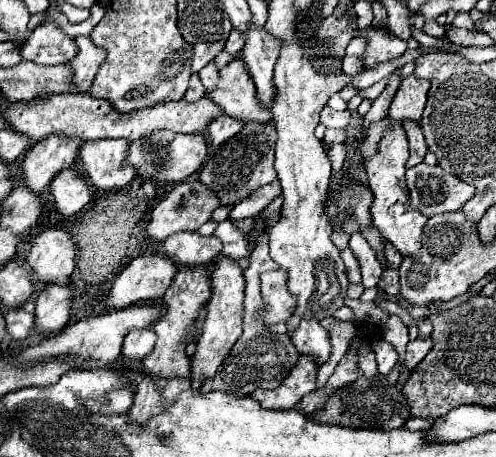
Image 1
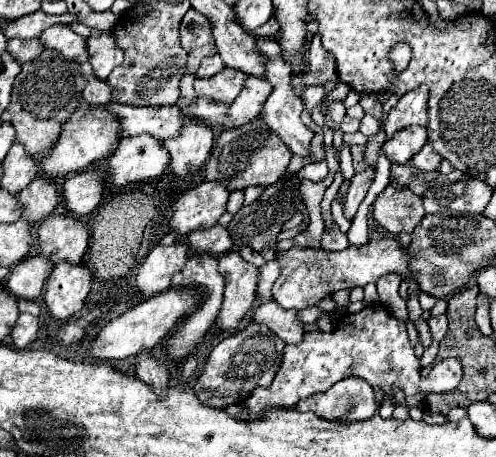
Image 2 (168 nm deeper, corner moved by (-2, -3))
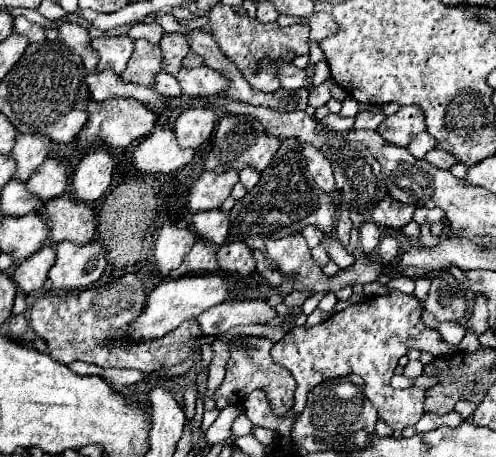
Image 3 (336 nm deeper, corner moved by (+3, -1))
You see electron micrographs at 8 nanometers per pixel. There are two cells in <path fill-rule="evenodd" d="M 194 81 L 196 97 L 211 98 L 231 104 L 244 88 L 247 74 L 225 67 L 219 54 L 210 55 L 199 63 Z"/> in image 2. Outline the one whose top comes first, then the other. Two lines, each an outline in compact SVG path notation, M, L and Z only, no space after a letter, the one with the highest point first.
M214 54L200 61L195 75L197 78L211 78L223 68L225 68L225 65L223 65L222 57L219 57L219 54Z
M225 67L211 78L196 78L194 91L196 97L211 98L217 102L231 104L244 88L247 74L235 68Z

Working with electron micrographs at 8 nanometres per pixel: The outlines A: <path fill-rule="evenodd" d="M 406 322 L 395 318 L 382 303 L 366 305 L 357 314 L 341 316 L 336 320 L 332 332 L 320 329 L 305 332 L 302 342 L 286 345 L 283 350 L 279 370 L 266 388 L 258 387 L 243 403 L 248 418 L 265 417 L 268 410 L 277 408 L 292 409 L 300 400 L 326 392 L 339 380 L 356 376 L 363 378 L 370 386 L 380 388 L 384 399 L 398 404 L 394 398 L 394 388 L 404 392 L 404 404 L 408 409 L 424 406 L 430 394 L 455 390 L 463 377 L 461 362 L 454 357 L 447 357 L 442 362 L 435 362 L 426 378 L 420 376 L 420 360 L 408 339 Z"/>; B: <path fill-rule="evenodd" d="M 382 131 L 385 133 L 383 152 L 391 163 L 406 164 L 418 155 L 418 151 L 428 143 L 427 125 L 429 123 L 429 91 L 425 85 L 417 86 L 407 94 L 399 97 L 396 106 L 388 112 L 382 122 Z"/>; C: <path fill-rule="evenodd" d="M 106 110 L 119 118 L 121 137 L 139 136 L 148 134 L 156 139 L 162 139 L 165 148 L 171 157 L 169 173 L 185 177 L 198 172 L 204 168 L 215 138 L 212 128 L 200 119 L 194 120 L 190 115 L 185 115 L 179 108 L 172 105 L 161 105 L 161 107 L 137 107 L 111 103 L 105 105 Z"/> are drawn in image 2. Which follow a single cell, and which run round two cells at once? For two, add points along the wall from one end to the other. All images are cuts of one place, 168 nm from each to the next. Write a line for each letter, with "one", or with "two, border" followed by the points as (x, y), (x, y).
A: one
B: two, border (426, 127), (417, 124), (408, 125), (397, 131), (390, 138), (385, 139)
C: two, border (193, 120), (188, 121), (178, 133), (163, 141)

